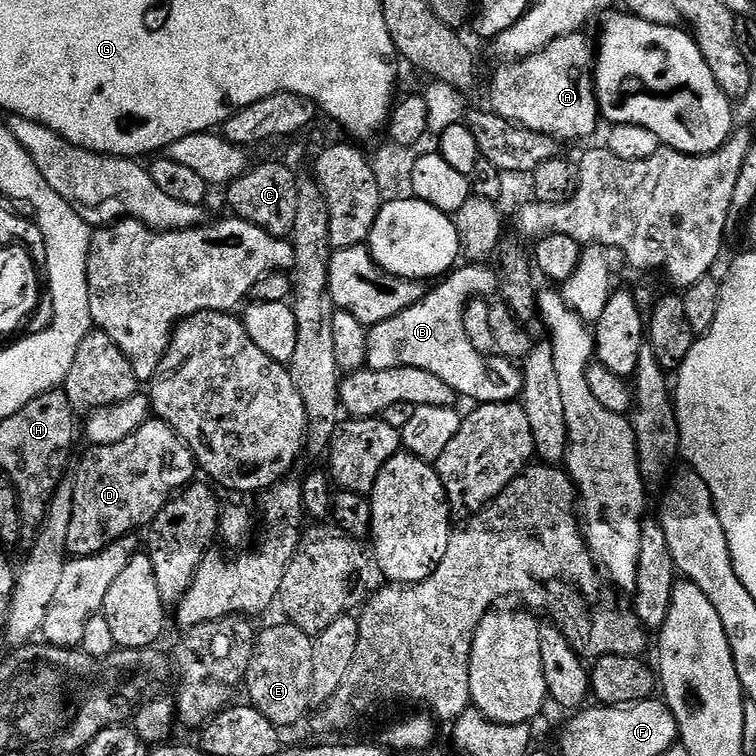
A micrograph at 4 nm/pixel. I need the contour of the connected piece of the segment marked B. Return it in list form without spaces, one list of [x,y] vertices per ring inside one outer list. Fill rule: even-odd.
[[[476,262],[467,266],[469,268],[460,266],[449,272],[435,285],[433,292],[432,289],[425,291],[422,299],[402,310],[402,314],[371,325],[367,329],[366,364],[374,372],[391,368],[426,370],[461,397],[469,396],[480,404],[504,404],[523,393],[524,378],[511,359],[499,354],[484,355],[472,348],[463,329],[463,312],[467,302],[495,293],[496,276],[488,266]]]

